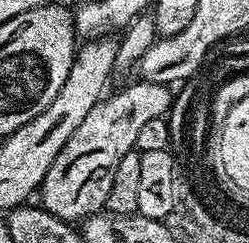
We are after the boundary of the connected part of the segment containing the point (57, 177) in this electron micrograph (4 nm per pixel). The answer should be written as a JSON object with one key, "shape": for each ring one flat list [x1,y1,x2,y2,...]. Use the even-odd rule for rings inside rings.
{"shape":[[153,82,137,83,130,84,127,88,120,89,119,92,111,91,105,98,99,100,97,106,89,112,88,118,84,118,84,122,80,122,80,126,76,126,76,134,72,134,72,138,68,138,68,142,64,142,64,150,60,150,60,154,56,154,56,162,52,162,52,166,48,166,48,174,40,189,40,197,42,196,40,204,56,218,67,222,81,222,87,216,103,211,109,191,112,189,116,166,119,165,124,155,135,151,134,143,140,126,144,126,144,122,148,122,152,118,160,118,169,113,172,92,167,85]]}

